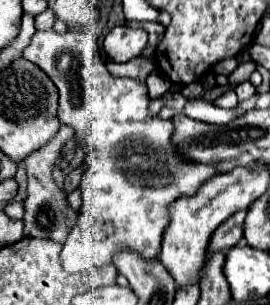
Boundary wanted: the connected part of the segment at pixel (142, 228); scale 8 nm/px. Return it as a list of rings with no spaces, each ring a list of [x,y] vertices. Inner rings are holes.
[[[56,30],[36,32],[36,34],[32,36],[32,42],[24,48],[24,54],[22,54],[26,60],[30,60],[30,62],[34,62],[36,66],[40,66],[40,68],[48,74],[48,78],[56,84],[58,94],[60,94],[60,98],[58,98],[58,120],[60,120],[62,124],[72,126],[72,128],[74,128],[76,146],[78,146],[78,148],[86,148],[86,160],[84,160],[84,162],[86,162],[86,170],[84,170],[82,182],[80,182],[80,190],[82,190],[82,208],[80,208],[78,222],[70,228],[68,238],[66,238],[66,242],[64,242],[64,248],[62,248],[62,252],[60,252],[60,262],[62,262],[64,270],[70,272],[70,274],[84,272],[84,270],[96,270],[96,268],[108,266],[108,264],[112,264],[114,254],[118,254],[120,250],[136,252],[136,254],[142,256],[144,260],[154,260],[154,258],[158,258],[162,234],[164,234],[164,230],[166,230],[166,226],[168,226],[168,206],[170,206],[176,198],[198,194],[200,186],[202,186],[208,178],[214,178],[216,174],[222,174],[220,170],[216,170],[214,164],[198,164],[198,162],[180,158],[180,154],[178,154],[178,150],[176,150],[176,146],[174,146],[174,142],[172,142],[172,122],[170,122],[170,120],[162,120],[158,114],[152,116],[150,110],[148,110],[150,98],[148,98],[148,88],[146,88],[146,84],[144,84],[144,82],[138,82],[138,80],[132,80],[132,78],[114,78],[114,76],[106,70],[106,64],[104,64],[102,56],[100,56],[100,48],[98,48],[98,44],[96,44],[96,34],[90,32],[90,38],[88,38],[86,34],[88,34],[88,32],[84,32],[84,30],[68,30],[68,32],[64,32],[64,34],[58,34]],[[78,44],[90,44],[90,48],[94,50],[94,82],[72,82],[72,80],[78,80],[78,74],[72,76],[72,70],[70,70],[70,62],[74,60],[72,54],[74,54],[74,50],[78,48]]]

